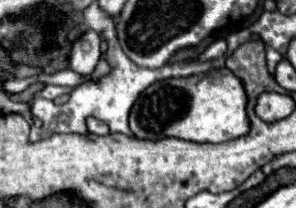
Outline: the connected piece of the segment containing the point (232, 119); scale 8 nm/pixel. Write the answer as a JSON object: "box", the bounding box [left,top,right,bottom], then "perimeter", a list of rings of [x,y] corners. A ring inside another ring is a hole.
{"box":[130,67,250,143],"perimeter":[[[226,67],[202,77],[164,79],[150,85],[130,109],[130,131],[136,139],[156,141],[158,137],[176,137],[192,143],[224,143],[250,131],[246,115],[248,93],[244,83]]]}

